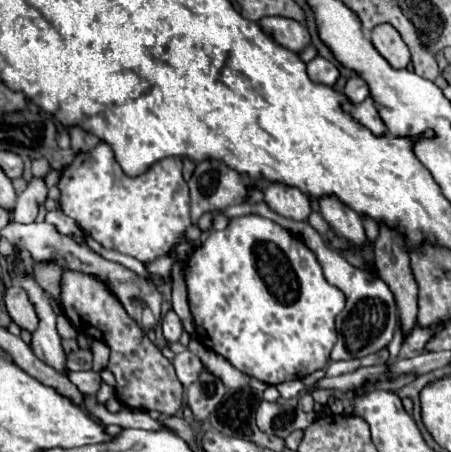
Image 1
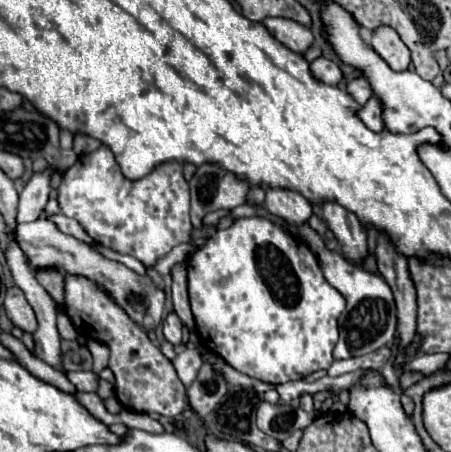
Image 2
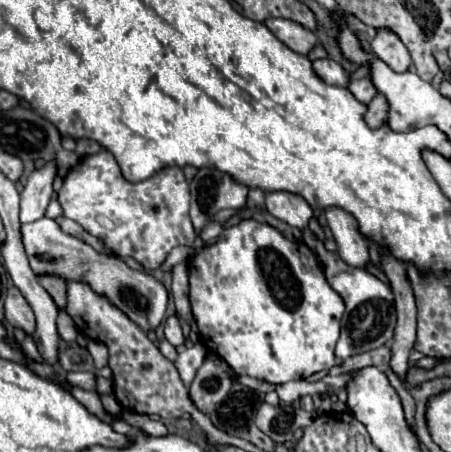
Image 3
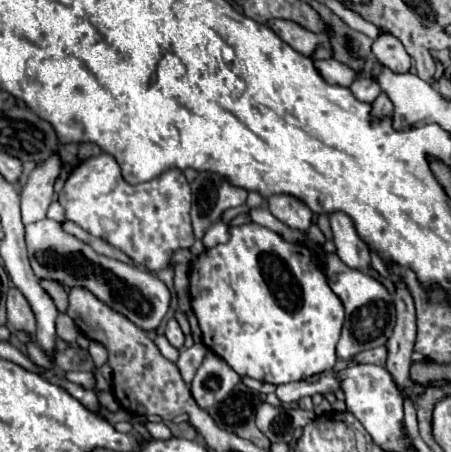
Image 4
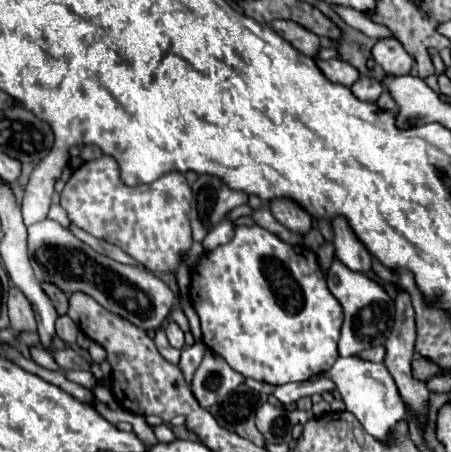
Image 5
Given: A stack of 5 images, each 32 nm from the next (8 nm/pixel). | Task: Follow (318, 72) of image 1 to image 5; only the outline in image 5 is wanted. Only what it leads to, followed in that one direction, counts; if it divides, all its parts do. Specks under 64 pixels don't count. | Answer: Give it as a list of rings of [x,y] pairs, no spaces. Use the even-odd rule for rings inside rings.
[[[316,60],[316,66],[320,68],[320,72],[330,80],[330,82],[336,82],[336,84],[342,84],[342,86],[352,86],[360,74],[356,68],[352,68],[350,64],[342,62],[342,60]]]

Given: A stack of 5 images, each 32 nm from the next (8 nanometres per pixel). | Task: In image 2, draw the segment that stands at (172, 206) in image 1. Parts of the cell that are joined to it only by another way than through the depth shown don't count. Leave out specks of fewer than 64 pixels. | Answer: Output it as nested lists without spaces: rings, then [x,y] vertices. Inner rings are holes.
[[[100,146],[98,150],[94,150],[94,152],[90,152],[90,154],[82,154],[82,156],[78,156],[76,164],[70,166],[70,168],[64,172],[62,182],[60,182],[60,188],[58,188],[58,202],[60,202],[62,212],[64,212],[68,218],[78,220],[78,224],[80,224],[80,226],[82,226],[82,228],[84,228],[84,230],[86,230],[96,242],[100,242],[102,246],[112,248],[112,250],[116,250],[116,252],[120,252],[120,254],[130,254],[130,256],[138,258],[146,268],[150,268],[158,258],[166,256],[174,246],[178,246],[178,244],[182,244],[182,242],[190,242],[190,230],[192,230],[192,224],[190,224],[190,214],[188,214],[188,212],[190,212],[188,182],[186,182],[184,176],[182,176],[182,164],[176,162],[176,160],[174,160],[174,162],[164,162],[164,164],[156,166],[148,176],[144,176],[144,178],[140,178],[140,180],[128,180],[128,178],[120,172],[120,166],[116,164],[112,150],[110,150],[108,146]]]

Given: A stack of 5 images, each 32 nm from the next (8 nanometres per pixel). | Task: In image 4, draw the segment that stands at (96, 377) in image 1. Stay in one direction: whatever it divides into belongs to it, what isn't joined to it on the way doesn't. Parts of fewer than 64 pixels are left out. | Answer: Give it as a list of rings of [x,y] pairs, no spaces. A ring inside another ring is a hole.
[[[66,372],[66,378],[86,390],[94,390],[96,388],[96,380],[94,380],[94,374],[92,372]],[[90,376],[92,376],[92,382],[90,382]]]

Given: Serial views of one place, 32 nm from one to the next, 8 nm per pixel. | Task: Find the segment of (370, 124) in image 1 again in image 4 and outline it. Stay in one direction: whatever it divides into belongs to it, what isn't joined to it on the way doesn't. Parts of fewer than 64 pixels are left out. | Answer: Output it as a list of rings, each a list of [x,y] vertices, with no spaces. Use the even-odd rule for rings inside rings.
[[[384,92],[372,102],[372,112],[370,112],[370,116],[372,116],[372,120],[374,122],[378,122],[378,120],[382,120],[382,118],[386,118],[386,116],[390,116],[392,114],[392,102],[388,100],[388,96],[384,96]]]

